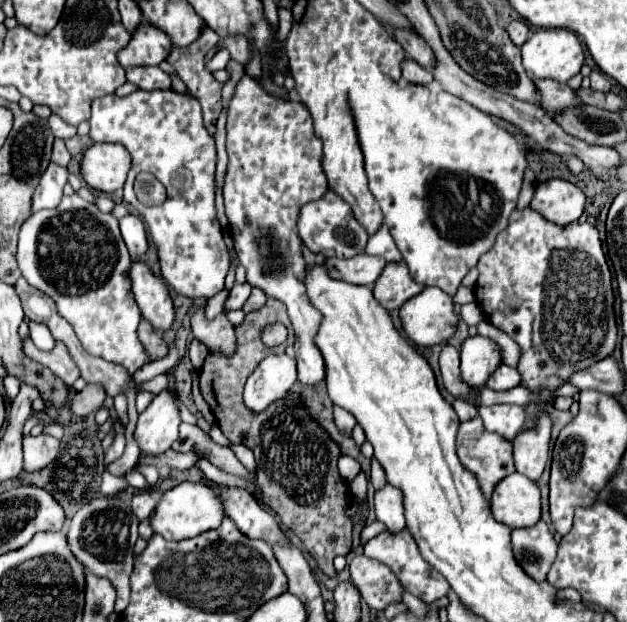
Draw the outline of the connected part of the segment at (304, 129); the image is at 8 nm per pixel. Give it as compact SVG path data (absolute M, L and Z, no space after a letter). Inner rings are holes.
M242 76L236 84L234 98L228 108L228 174L224 184L224 204L226 204L226 216L230 220L230 236L234 240L234 250L240 260L240 264L246 268L246 278L252 286L262 288L268 296L278 298L286 304L288 316L292 320L294 332L296 332L296 362L298 362L298 380L316 386L324 380L326 368L324 358L320 356L320 350L316 348L312 334L316 334L316 328L320 324L320 314L308 304L308 298L304 296L304 256L302 256L302 240L298 236L296 220L298 212L304 204L318 200L328 190L328 182L322 170L322 140L314 134L312 116L306 110L302 102L284 102L276 96L270 96L264 92L264 88L250 76Z

